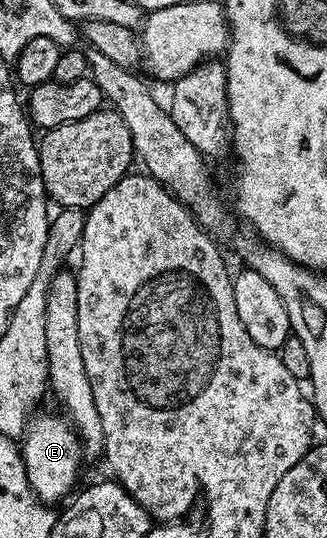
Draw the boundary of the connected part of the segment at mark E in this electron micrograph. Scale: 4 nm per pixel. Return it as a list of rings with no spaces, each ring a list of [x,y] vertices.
[[[44,412],[41,416],[33,415],[22,437],[22,455],[26,478],[30,482],[32,493],[39,500],[60,500],[68,491],[71,493],[77,487],[76,475],[80,472],[80,460],[82,461],[80,440],[63,415],[55,416],[52,412]]]

